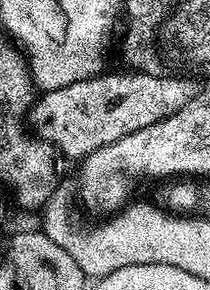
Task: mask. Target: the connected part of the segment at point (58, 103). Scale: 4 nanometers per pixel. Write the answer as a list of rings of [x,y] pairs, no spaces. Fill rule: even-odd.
[[[105,71],[101,75],[43,93],[33,103],[26,117],[31,131],[61,157],[83,158],[94,154],[94,150],[110,146],[118,142],[118,138],[126,138],[126,134],[134,134],[134,130],[152,126],[177,111],[180,98],[179,81],[175,77],[123,71]]]

